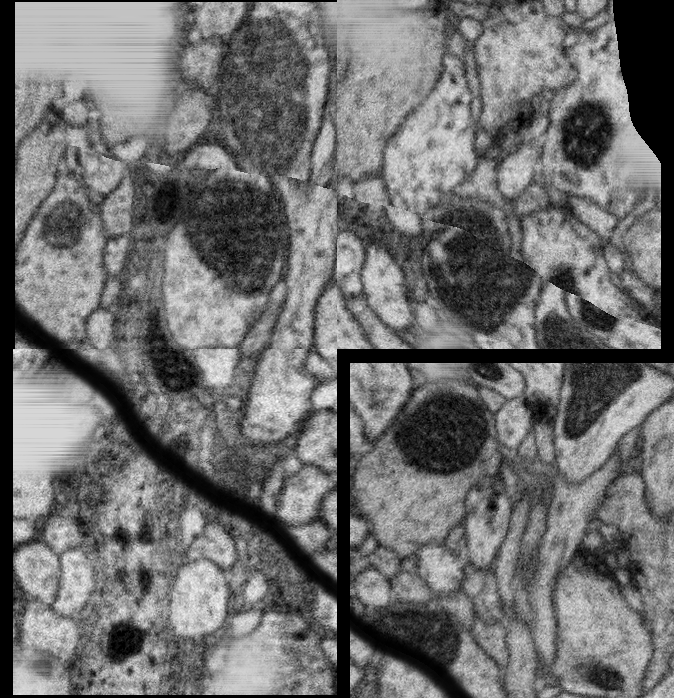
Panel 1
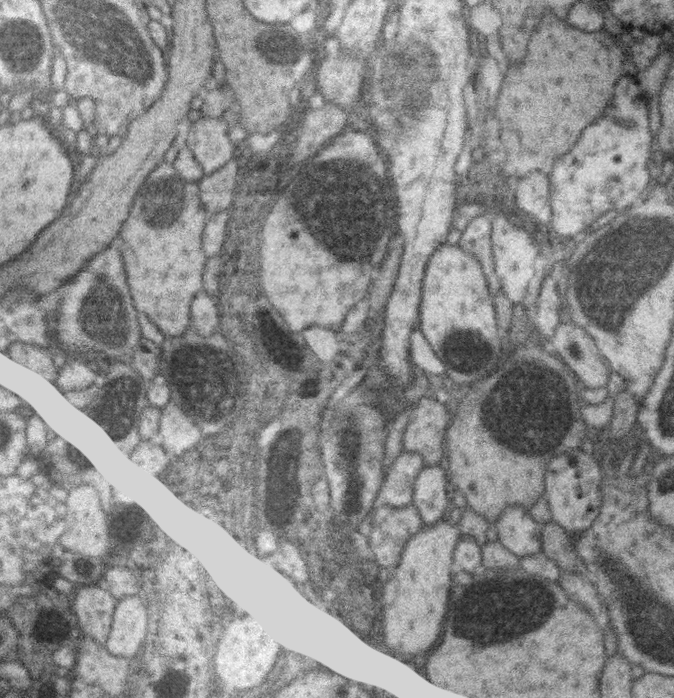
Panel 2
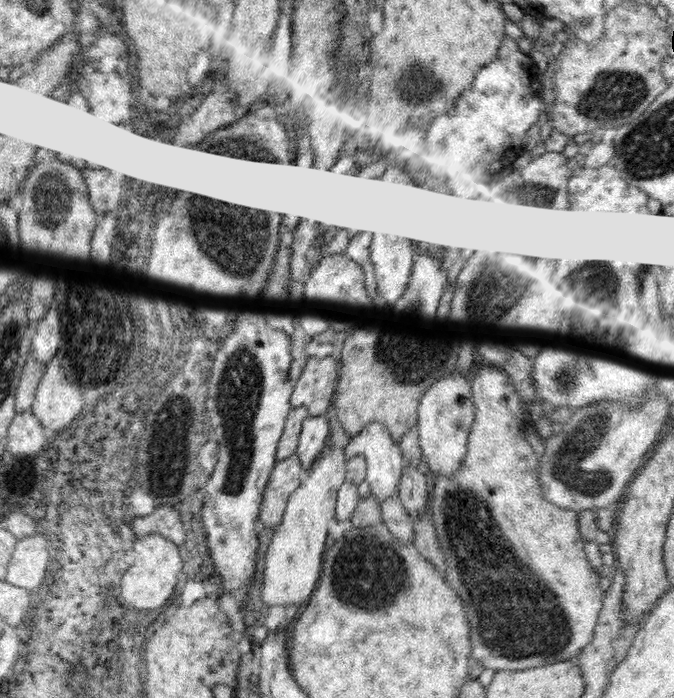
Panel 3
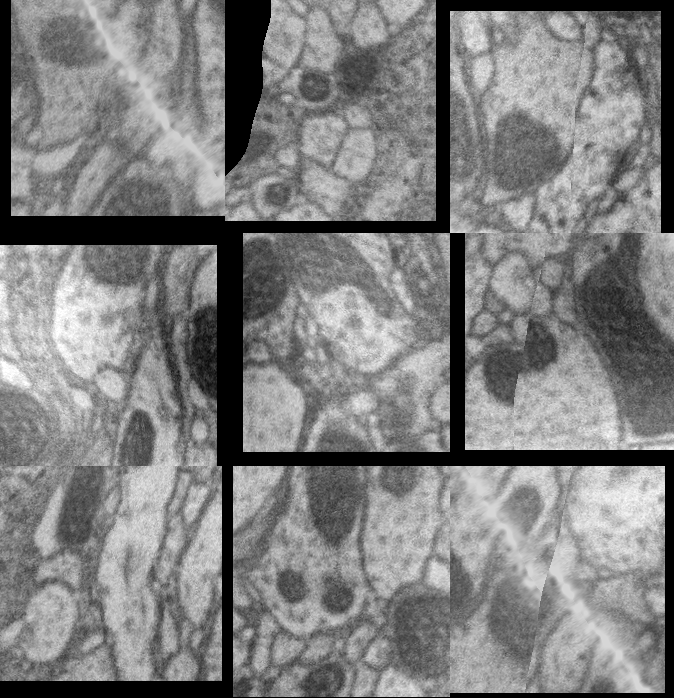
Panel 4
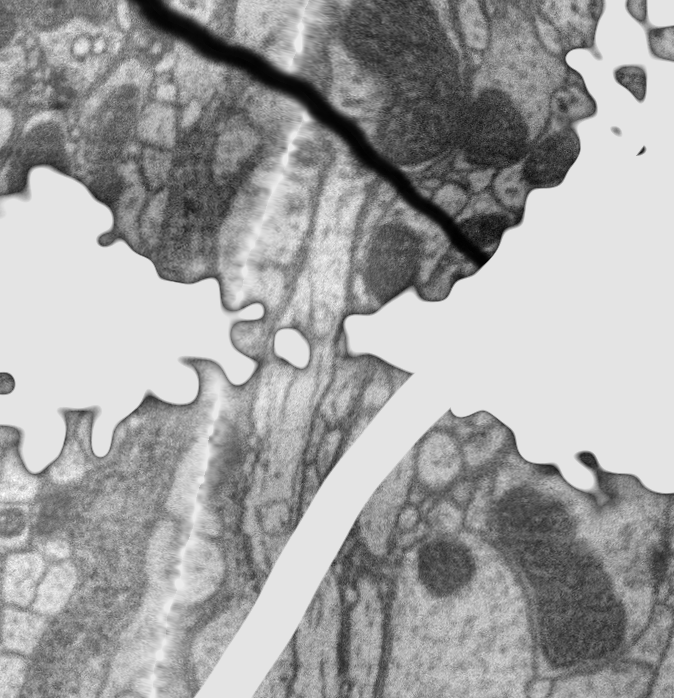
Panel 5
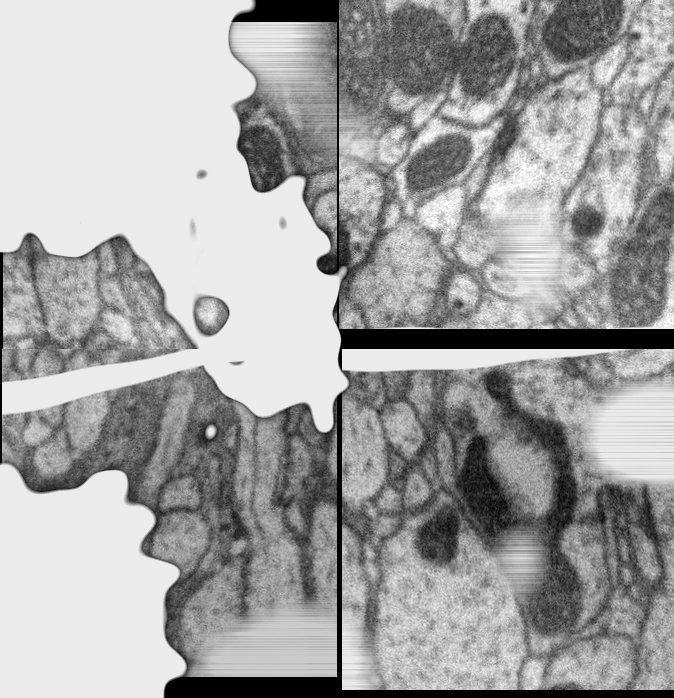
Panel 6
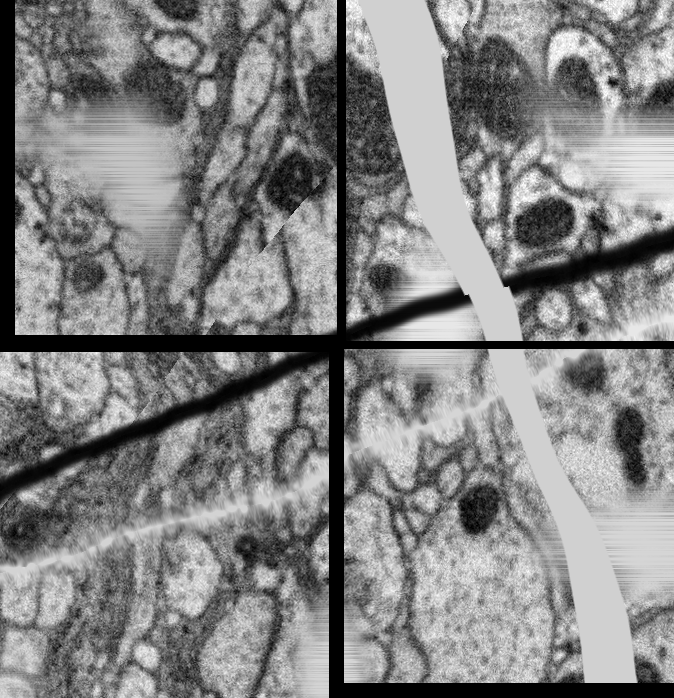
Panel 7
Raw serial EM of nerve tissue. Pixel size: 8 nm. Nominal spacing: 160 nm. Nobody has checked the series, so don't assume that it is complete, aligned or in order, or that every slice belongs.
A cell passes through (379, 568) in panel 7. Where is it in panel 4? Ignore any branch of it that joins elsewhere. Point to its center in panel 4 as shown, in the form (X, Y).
(181, 672)

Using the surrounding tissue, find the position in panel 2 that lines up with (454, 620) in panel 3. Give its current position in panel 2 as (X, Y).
(595, 625)

